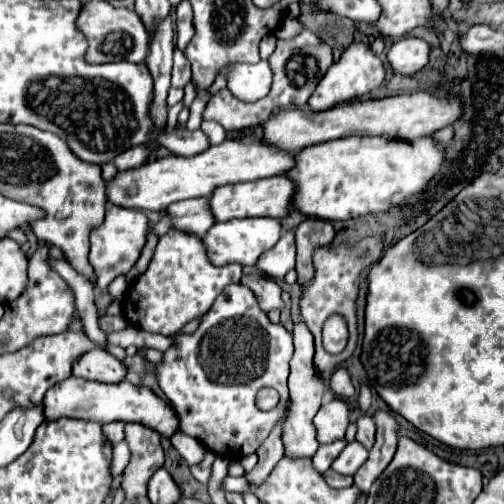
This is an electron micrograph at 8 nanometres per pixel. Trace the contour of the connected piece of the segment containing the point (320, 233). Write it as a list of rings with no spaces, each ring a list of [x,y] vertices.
[[[309,217],[295,229],[297,243],[297,281],[307,285],[313,279],[313,251],[331,245],[335,239],[335,229],[329,221]]]

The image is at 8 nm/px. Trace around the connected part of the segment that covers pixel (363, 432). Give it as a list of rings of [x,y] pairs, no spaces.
[[[363,415],[357,419],[357,437],[355,437],[367,451],[375,443],[375,423],[369,415]]]

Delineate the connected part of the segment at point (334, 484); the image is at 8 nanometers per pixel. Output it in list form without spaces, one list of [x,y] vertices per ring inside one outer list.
[[[328,469],[327,473],[323,475],[323,479],[327,481],[327,484],[334,489],[347,488],[353,485],[353,477],[345,476],[335,473],[332,469]]]

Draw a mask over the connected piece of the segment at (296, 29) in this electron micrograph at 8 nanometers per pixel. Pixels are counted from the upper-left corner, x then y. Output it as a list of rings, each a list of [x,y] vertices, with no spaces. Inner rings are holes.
[[[285,21],[285,23],[275,31],[275,35],[277,35],[279,39],[291,39],[291,37],[299,35],[303,29],[305,29],[305,27],[303,27],[301,21]]]

